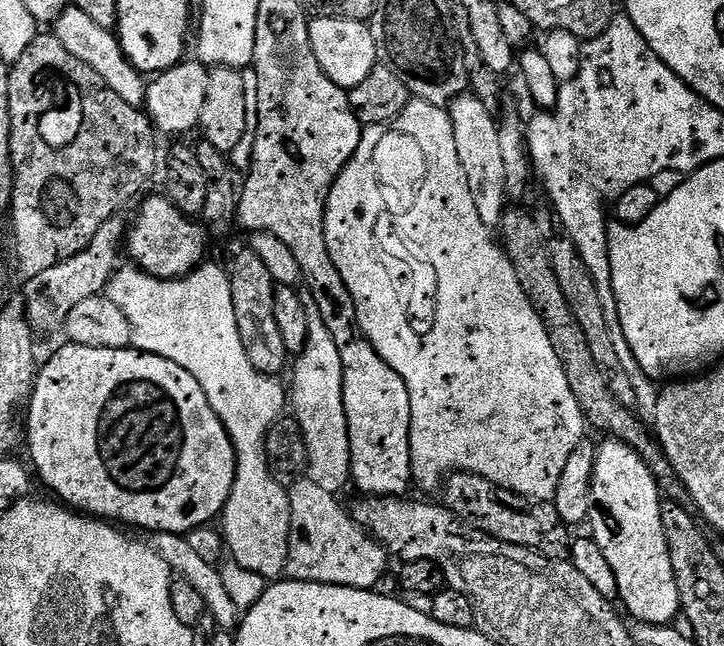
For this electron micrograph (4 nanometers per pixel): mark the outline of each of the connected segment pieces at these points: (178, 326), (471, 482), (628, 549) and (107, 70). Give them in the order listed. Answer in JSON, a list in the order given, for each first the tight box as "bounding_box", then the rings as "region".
[{"bounding_box":[106,262,292,582],"region":[[[205,262],[179,280],[159,280],[157,276],[142,272],[135,266],[123,268],[121,267],[109,281],[106,295],[110,302],[121,306],[140,304],[141,310],[148,315],[148,324],[152,327],[153,334],[156,335],[144,336],[144,328],[140,325],[135,312],[126,311],[126,322],[130,322],[132,327],[132,347],[166,358],[182,366],[186,374],[194,374],[198,386],[202,386],[202,394],[206,394],[214,414],[218,414],[218,418],[226,426],[228,436],[232,439],[236,451],[236,473],[230,498],[222,513],[224,540],[228,543],[230,554],[228,556],[238,566],[260,575],[265,582],[283,577],[288,567],[288,539],[292,525],[289,489],[278,483],[270,474],[264,453],[264,439],[272,423],[280,419],[285,411],[286,388],[285,385],[283,388],[279,384],[281,381],[277,377],[254,370],[254,366],[250,366],[250,358],[246,358],[246,346],[242,346],[242,334],[238,334],[238,318],[234,318],[234,298],[230,290],[229,273],[225,269],[223,272],[216,264]]]},{"bounding_box":[442,472,573,560],"region":[[[470,472],[452,473],[443,485],[443,492],[442,500],[446,507],[470,526],[507,544],[531,546],[540,555],[552,560],[569,559],[573,537],[568,536],[569,525],[562,522],[555,503],[529,500]]]},{"bounding_box":[588,438,681,625],"region":[[[611,438],[603,441],[604,445],[596,448],[596,465],[592,471],[592,489],[588,495],[588,519],[592,524],[591,539],[606,554],[606,562],[610,562],[610,570],[614,570],[614,578],[620,591],[619,603],[628,607],[633,621],[642,624],[671,625],[675,616],[681,615],[678,582],[674,578],[674,566],[670,562],[670,550],[666,546],[666,534],[662,530],[662,514],[660,506],[662,493],[656,485],[656,479],[650,474],[646,462],[636,451]]]},{"bounding_box":[52,4,147,108],"region":[[[72,4],[54,22],[52,32],[74,58],[81,59],[92,70],[97,71],[102,80],[120,98],[125,99],[127,103],[135,108],[143,107],[147,103],[147,81],[143,73],[137,71],[132,63],[125,58],[124,51],[121,50],[119,37],[111,29],[104,28],[91,21],[82,10],[78,10]]]}]

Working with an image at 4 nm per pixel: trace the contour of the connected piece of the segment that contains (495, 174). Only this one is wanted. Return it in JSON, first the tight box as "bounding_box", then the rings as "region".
{"bounding_box":[450,94,509,229],"region":[[[465,94],[452,101],[450,115],[454,126],[454,146],[458,146],[458,162],[462,170],[466,170],[466,182],[470,182],[470,194],[474,194],[478,214],[488,229],[499,229],[509,197],[497,117],[492,117],[495,115],[474,94]]]}

